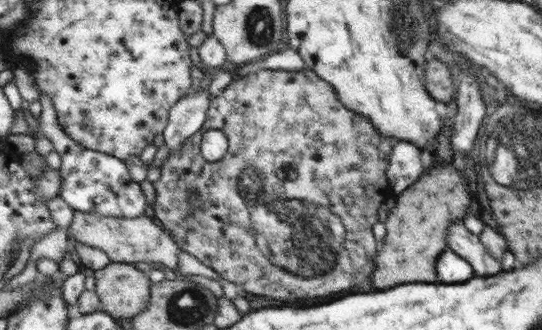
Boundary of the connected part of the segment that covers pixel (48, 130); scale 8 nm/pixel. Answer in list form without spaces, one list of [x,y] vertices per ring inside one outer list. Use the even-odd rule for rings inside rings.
[[[41,93],[40,101],[44,104],[44,115],[40,120],[41,134],[55,143],[56,151],[62,156],[62,197],[76,210],[95,211],[107,217],[139,217],[152,213],[153,206],[147,201],[141,183],[133,178],[129,164],[114,155],[84,147],[60,125],[60,118],[51,97],[47,93]]]

